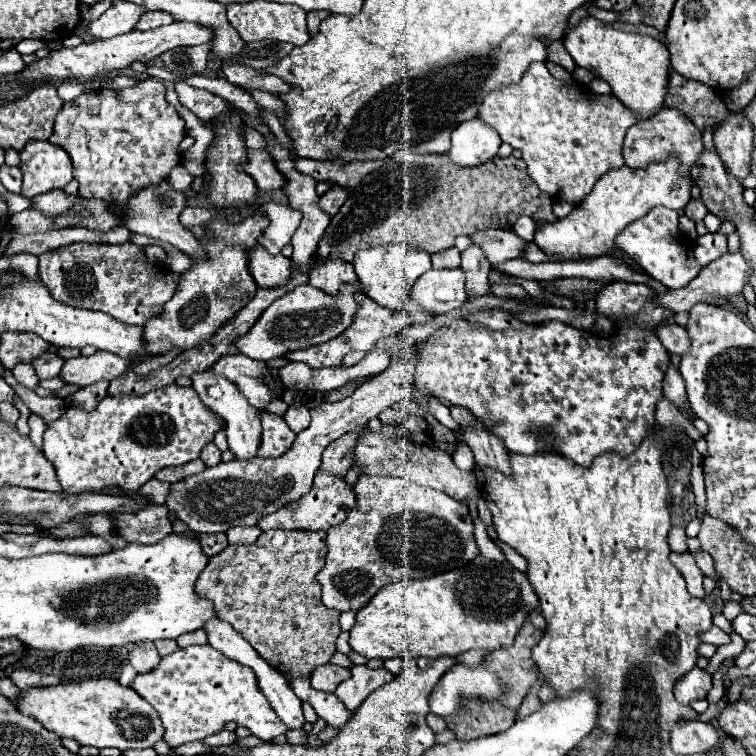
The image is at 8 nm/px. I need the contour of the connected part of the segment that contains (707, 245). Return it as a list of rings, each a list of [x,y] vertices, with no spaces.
[[[705,233],[703,237],[697,237],[693,255],[695,259],[705,267],[713,259],[719,259],[727,251],[727,237],[723,233]]]

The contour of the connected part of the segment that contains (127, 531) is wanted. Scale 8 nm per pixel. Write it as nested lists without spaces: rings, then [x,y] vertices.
[[[147,505],[137,513],[115,513],[115,525],[123,531],[127,541],[155,543],[171,533],[169,509],[165,505]]]

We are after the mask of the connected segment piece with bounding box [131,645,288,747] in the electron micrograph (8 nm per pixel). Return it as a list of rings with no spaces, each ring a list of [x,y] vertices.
[[[191,645],[187,649],[177,649],[175,653],[163,657],[155,671],[137,675],[131,687],[159,711],[165,727],[163,739],[171,747],[189,741],[203,741],[207,735],[221,731],[227,721],[247,727],[263,741],[271,741],[288,730],[275,715],[267,697],[261,693],[251,667],[223,657],[223,653],[211,645]]]

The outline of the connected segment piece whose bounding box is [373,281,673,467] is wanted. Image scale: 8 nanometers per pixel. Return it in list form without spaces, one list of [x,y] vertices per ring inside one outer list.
[[[613,281],[609,283],[607,287],[603,287],[595,298],[596,310],[602,315],[608,315],[608,318],[624,317],[627,319],[623,325],[616,325],[615,335],[613,337],[597,337],[593,335],[591,331],[583,331],[583,329],[575,329],[571,325],[565,325],[561,321],[545,321],[545,323],[539,323],[539,325],[525,325],[523,329],[505,329],[505,331],[491,331],[487,327],[477,327],[477,325],[471,325],[467,319],[459,317],[455,319],[451,325],[443,325],[439,327],[429,339],[425,341],[415,341],[415,343],[407,343],[399,333],[397,335],[391,335],[391,337],[385,337],[385,339],[379,339],[373,349],[383,349],[391,355],[391,359],[397,359],[397,357],[403,357],[407,351],[417,351],[415,353],[415,359],[413,359],[413,365],[415,365],[415,387],[423,393],[423,395],[433,395],[433,397],[445,397],[447,401],[451,401],[453,405],[463,405],[467,407],[475,417],[483,419],[487,427],[491,427],[491,431],[495,435],[499,435],[507,449],[511,453],[525,453],[525,455],[531,455],[531,453],[537,453],[537,451],[543,451],[547,449],[553,449],[569,459],[573,459],[577,465],[591,465],[591,461],[605,453],[605,451],[615,451],[619,455],[631,455],[639,443],[643,441],[643,437],[647,435],[647,431],[655,425],[655,405],[657,401],[663,397],[663,391],[661,391],[661,381],[663,381],[663,371],[669,367],[669,353],[665,351],[665,347],[661,345],[661,341],[655,337],[653,333],[653,327],[659,325],[661,321],[673,321],[673,311],[663,311],[661,307],[655,307],[653,305],[653,297],[655,293],[647,287],[647,285],[641,285],[641,283],[625,283],[625,281]]]

